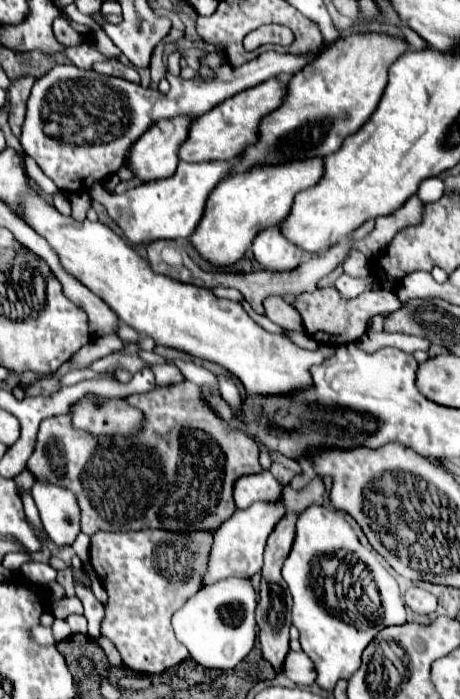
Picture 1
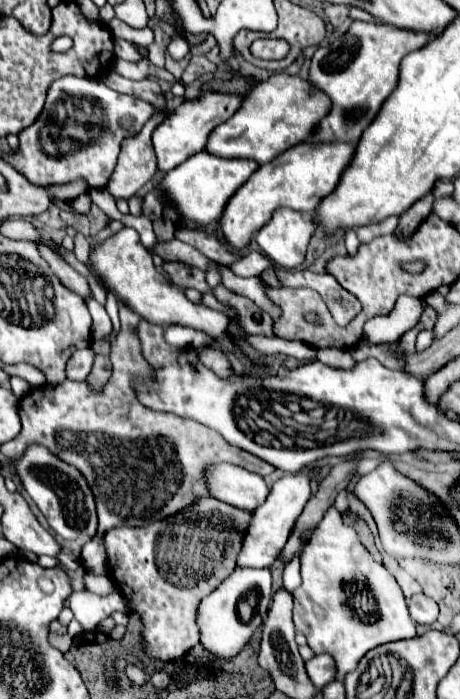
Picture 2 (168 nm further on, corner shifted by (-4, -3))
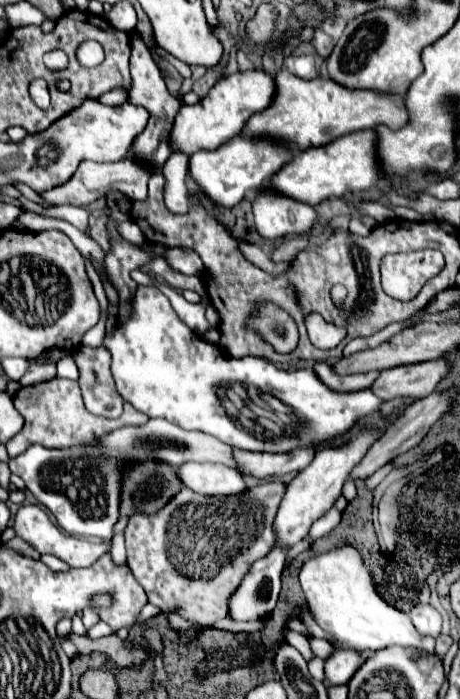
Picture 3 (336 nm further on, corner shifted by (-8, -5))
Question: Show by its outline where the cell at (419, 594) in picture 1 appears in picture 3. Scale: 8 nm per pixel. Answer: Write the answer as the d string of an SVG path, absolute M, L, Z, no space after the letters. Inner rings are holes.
M418 605L414 607L414 611L408 613L416 631L420 635L430 635L430 637L438 637L440 635L440 627L442 627L442 617L440 613L432 607L432 605Z

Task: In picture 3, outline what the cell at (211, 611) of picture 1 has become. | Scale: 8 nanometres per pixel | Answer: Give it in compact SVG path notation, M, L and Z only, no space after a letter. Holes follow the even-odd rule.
M276 547L264 559L254 563L254 567L248 571L248 575L242 581L242 585L238 587L238 591L234 591L234 595L230 597L228 613L232 619L236 619L236 621L264 621L274 611L278 593L280 593L280 575L286 565L288 551L290 551L290 547Z

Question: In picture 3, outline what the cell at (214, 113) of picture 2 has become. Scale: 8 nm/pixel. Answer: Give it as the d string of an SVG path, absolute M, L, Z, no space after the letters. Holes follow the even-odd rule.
M262 69L234 73L220 79L210 89L210 95L204 97L200 103L180 107L174 121L174 131L170 137L172 147L192 155L198 149L214 149L222 145L226 139L232 139L242 131L242 127L246 125L246 119L270 107L274 101L274 95L276 95L276 81L270 73Z

